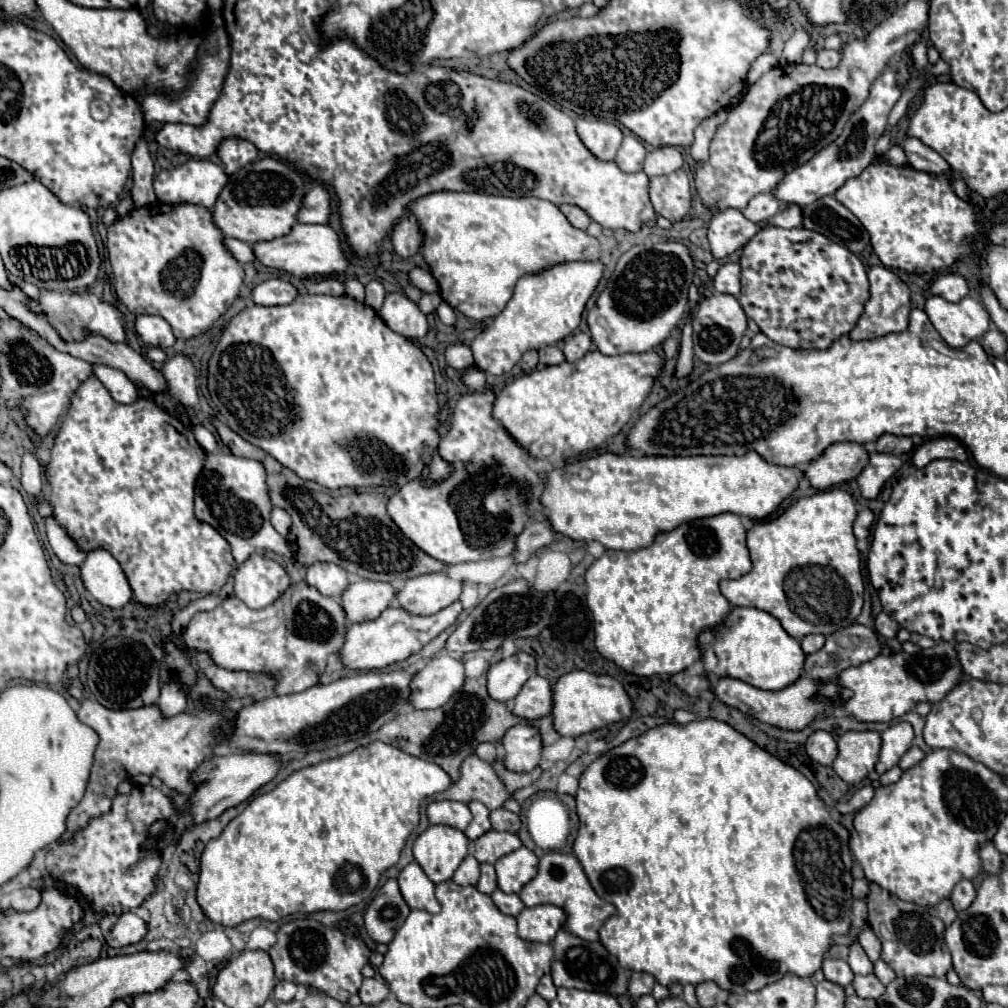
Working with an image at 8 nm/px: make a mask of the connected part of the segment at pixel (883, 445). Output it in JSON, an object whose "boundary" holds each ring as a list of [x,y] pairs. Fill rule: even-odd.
{"boundary":[[[881,435],[877,439],[877,451],[879,453],[891,453],[891,455],[903,455],[913,449],[911,437],[897,437],[897,435]]]}

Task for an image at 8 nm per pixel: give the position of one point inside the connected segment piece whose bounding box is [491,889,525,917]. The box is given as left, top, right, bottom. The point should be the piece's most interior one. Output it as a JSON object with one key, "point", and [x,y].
{"point":[509,904]}

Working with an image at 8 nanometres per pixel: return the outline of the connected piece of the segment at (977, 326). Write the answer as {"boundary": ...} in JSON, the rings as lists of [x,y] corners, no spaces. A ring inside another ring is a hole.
{"boundary":[[[971,295],[963,297],[959,303],[949,303],[949,301],[941,299],[941,297],[929,297],[925,301],[925,313],[929,315],[933,327],[939,331],[939,335],[943,337],[943,341],[949,347],[955,347],[955,349],[965,347],[973,339],[981,339],[983,333],[989,327],[989,313],[981,305],[981,301],[975,299],[975,297],[971,297]]]}

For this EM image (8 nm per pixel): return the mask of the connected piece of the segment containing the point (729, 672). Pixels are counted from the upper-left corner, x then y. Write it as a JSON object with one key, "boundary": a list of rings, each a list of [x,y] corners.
{"boundary":[[[733,607],[721,629],[701,633],[699,647],[703,651],[705,673],[733,677],[757,689],[777,691],[803,675],[805,653],[799,639],[791,637],[773,615],[755,607]]]}

